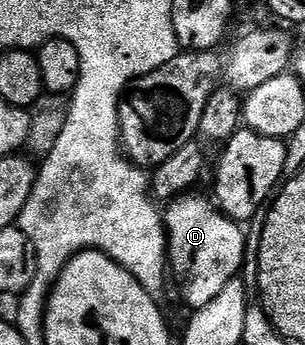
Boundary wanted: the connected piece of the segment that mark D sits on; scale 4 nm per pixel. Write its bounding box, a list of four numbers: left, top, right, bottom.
[164,194,246,310]

